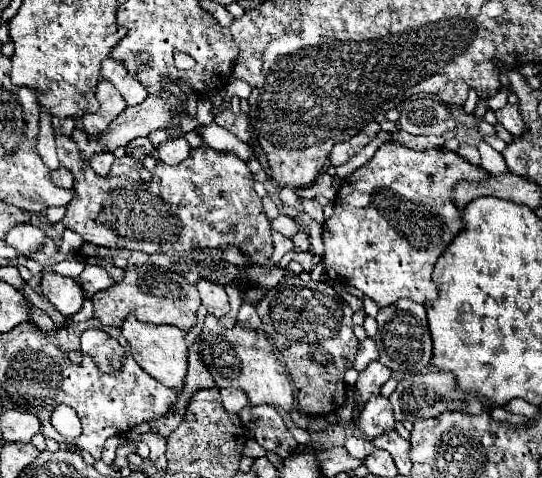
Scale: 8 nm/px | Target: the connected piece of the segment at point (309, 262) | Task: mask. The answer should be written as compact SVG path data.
M290 251L283 256L281 266L285 268L291 260L299 262L299 264L303 264L303 268L305 268L307 272L311 272L311 266L313 266L313 254L311 254L311 252Z

